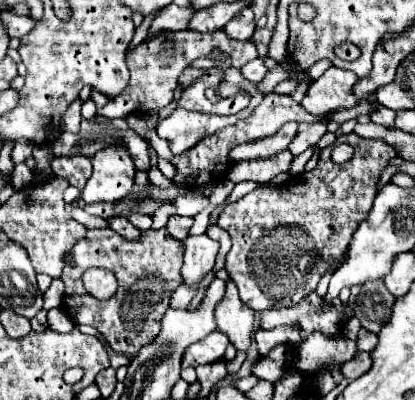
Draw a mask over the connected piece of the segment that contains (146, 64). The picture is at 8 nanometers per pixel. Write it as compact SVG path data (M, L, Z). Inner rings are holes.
M222 29L216 33L192 33L192 31L180 31L180 33L160 33L160 37L152 37L152 41L140 43L132 53L128 53L126 63L130 71L130 83L120 97L110 99L104 107L96 109L96 117L108 117L108 119L124 119L130 113L148 115L152 111L164 109L174 99L174 89L180 73L200 57L208 57L214 49L220 49L232 57L232 67L240 69L248 61L258 57L258 51L252 41L232 41Z

